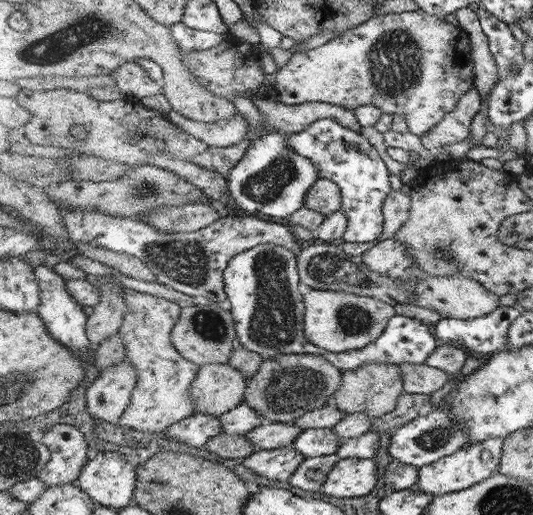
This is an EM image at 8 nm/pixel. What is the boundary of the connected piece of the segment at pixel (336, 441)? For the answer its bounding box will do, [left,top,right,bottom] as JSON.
[292,428,344,458]

